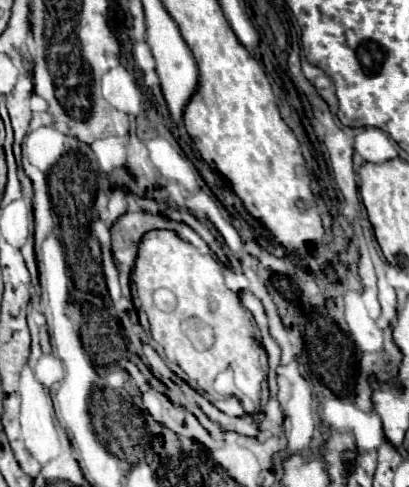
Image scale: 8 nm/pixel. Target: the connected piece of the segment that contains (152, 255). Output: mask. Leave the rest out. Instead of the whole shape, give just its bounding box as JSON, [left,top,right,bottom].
[132,230,264,412]

